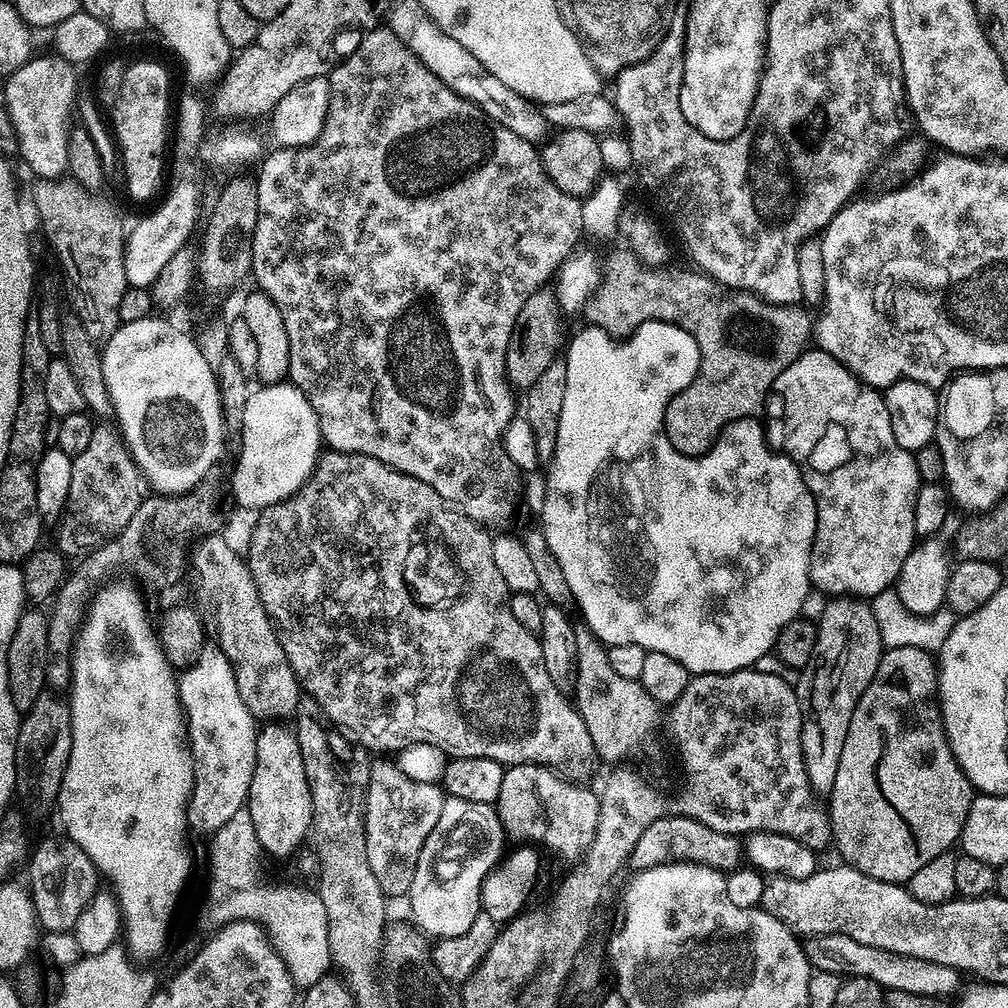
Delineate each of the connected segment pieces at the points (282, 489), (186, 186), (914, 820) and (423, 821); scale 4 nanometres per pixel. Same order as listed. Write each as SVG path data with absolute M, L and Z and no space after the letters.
M281 382L279 384L264 384L260 389L249 391L248 401L244 407L244 413L238 418L240 424L240 453L236 456L236 469L232 472L232 496L244 508L256 508L255 510L263 510L279 504L281 500L289 500L295 495L304 483L312 476L312 471L316 468L316 462L322 455L322 437L320 435L320 420L314 414L314 410L310 406L310 402L302 394L302 390L298 390L291 382Z
M175 181L171 186L172 193L161 202L160 208L154 209L149 216L142 217L133 228L131 225L127 233L124 261L129 288L151 289L152 283L162 271L162 266L193 239L191 236L195 228L197 231L198 221L201 219L198 184L194 181Z
M914 646L887 649L878 662L878 670L874 670L874 678L870 686L866 686L862 698L858 698L858 706L854 706L854 718L850 718L850 730L846 730L842 758L838 758L838 775L834 777L834 786L826 800L828 816L832 820L834 848L840 851L840 856L844 859L841 861L847 867L856 868L870 878L878 878L878 882L907 885L908 880L914 878L914 873L922 866L926 866L926 862L938 858L938 854L949 851L959 841L962 826L966 826L966 814L970 814L973 795L973 786L966 778L962 766L958 766L944 729L944 719L940 713L938 699L938 664L933 653Z
M380 758L373 763L364 807L366 858L385 897L407 897L414 882L418 854L422 854L422 846L426 838L430 838L430 830L434 830L442 814L445 799L445 790L439 783L416 782L413 778L406 778L388 758Z

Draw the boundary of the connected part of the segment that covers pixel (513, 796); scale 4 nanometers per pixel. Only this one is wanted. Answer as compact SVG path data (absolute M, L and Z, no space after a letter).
M514 764L505 771L494 807L505 833L549 848L556 856L576 862L594 842L599 822L600 797L583 783L565 780L543 764Z

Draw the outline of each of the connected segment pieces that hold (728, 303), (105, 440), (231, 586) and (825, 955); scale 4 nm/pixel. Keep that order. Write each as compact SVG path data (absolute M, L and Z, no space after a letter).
M623 250L624 252L616 252L609 260L606 260L602 266L602 277L600 285L596 289L595 295L584 305L583 315L588 315L587 323L593 328L601 328L610 333L610 335L623 338L633 332L638 326L642 326L642 322L650 322L651 320L661 320L662 322L670 322L676 324L682 330L686 330L694 338L694 342L698 342L698 350L700 351L700 372L694 378L694 382L684 392L679 394L668 403L668 415L664 421L664 433L666 438L670 438L670 442L675 444L676 449L683 456L702 456L711 448L722 429L728 424L733 424L735 420L750 420L759 417L760 411L764 408L764 403L768 400L768 392L775 389L778 374L782 374L782 370L786 370L786 366L790 366L790 362L794 362L809 347L810 341L814 336L814 320L810 315L807 307L797 304L771 304L765 300L763 296L747 291L743 288L728 288L725 284L720 284L717 280L710 276L704 275L699 270L688 268L666 268L668 266L653 266L651 263L645 263L631 250Z
M100 422L96 424L94 434L90 437L90 443L82 454L72 457L72 473L70 474L70 498L66 511L60 515L56 528L55 551L63 554L65 557L80 558L89 553L92 549L99 547L118 536L121 530L133 517L141 499L140 480L142 484L142 473L129 452L123 437L113 428L107 428L107 423Z
M208 534L197 539L196 549L190 552L190 578L196 587L195 607L210 621L210 628L216 631L215 643L226 654L234 670L234 682L238 682L238 694L242 694L242 702L257 718L272 718L274 714L291 717L296 711L302 695L300 681L296 679L294 670L286 658L286 650L282 650L280 633L272 619L262 606L262 598L258 598L258 586L254 586L254 578L248 569L247 559L240 556L223 540L223 535Z
M846 934L809 936L803 941L803 945L808 962L815 971L829 972L838 977L847 974L849 977L866 978L888 992L906 990L906 994L949 998L948 996L954 995L959 990L962 980L961 973L950 966L942 966L938 962L926 962L922 958L913 956L894 954L878 946L862 946L862 942L854 942L854 938L846 938Z

